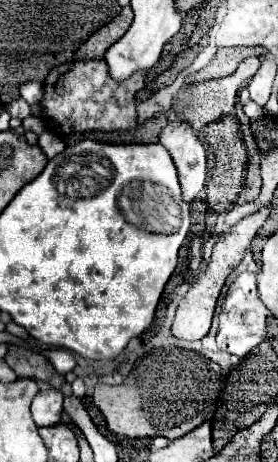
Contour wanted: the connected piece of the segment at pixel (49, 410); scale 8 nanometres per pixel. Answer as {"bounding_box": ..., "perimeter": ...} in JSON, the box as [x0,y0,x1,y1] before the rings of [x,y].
{"bounding_box":[31,389,63,427],"perimeter":[[[57,389],[41,391],[31,403],[33,421],[39,427],[57,425],[61,421],[61,411],[63,411],[63,395]]]}

